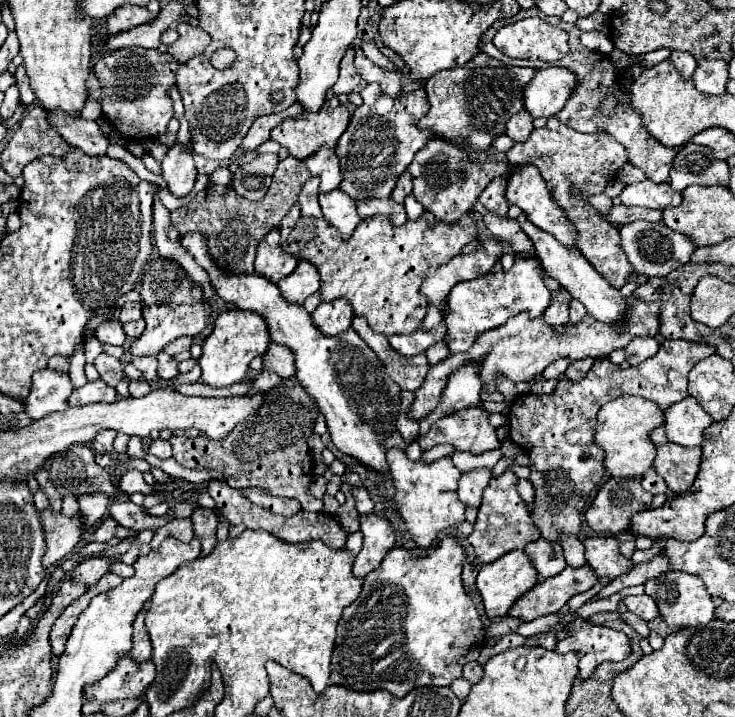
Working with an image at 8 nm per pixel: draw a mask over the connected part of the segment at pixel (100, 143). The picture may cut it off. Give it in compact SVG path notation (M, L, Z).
M52 110L46 114L46 120L50 126L56 128L62 138L74 146L80 148L84 154L90 156L104 156L108 148L108 138L100 132L96 122L74 118L72 114L64 114L64 110Z

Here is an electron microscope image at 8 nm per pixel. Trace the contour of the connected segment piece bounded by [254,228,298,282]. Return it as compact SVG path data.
M272 228L258 244L254 270L270 282L278 282L280 278L292 274L296 264L298 260L294 260L292 254L286 254L280 246L280 228Z

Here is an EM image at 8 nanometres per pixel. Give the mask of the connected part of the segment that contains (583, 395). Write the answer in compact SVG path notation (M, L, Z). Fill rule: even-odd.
M664 340L656 358L644 360L638 366L630 366L630 368L620 368L616 364L612 364L608 358L598 358L594 360L590 372L586 374L586 378L582 378L582 382L570 386L564 376L562 378L562 386L558 386L558 390L554 394L522 394L514 400L512 408L510 408L510 416L508 416L508 424L510 424L510 434L508 438L518 444L524 452L528 452L532 466L530 466L530 482L536 490L536 502L532 506L532 518L534 524L538 526L538 530L542 532L542 538L550 538L550 542L558 542L558 534L560 532L570 532L570 534L578 534L580 532L580 524L582 524L582 512L584 506L588 502L588 496L592 492L592 488L596 484L600 484L602 476L604 476L604 450L594 442L594 430L596 430L596 414L598 410L618 398L618 396L642 396L648 398L652 402L656 402L658 406L662 406L664 410L676 402L680 402L682 398L688 396L686 384L688 384L688 372L694 368L696 362L700 362L702 358L712 356L716 350L714 346L706 344L706 342L686 342L686 340Z

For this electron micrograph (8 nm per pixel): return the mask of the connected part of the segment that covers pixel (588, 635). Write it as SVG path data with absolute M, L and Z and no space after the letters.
M584 618L574 620L570 634L570 638L558 642L556 652L576 652L580 656L580 680L588 680L594 668L604 660L620 662L630 654L630 640L624 632L606 626L590 626Z

